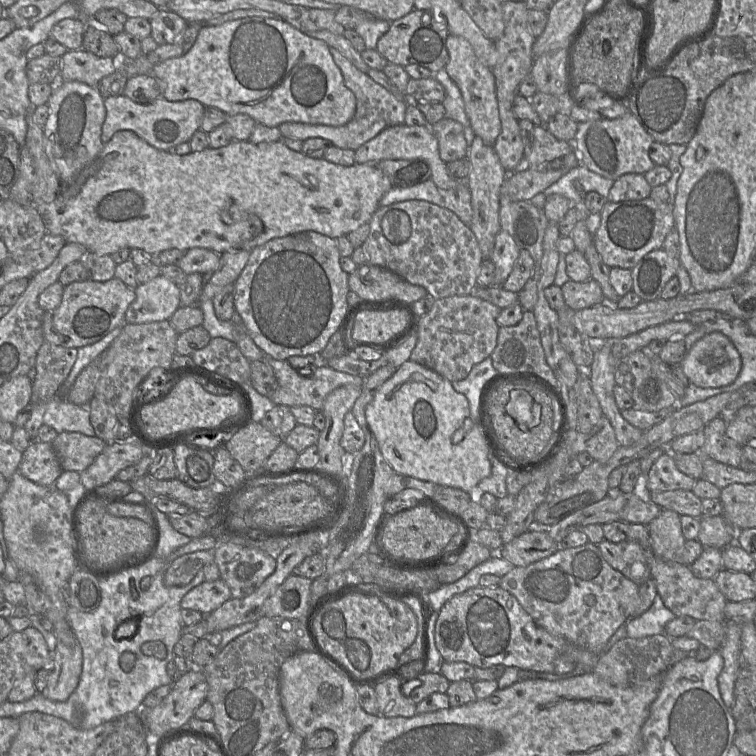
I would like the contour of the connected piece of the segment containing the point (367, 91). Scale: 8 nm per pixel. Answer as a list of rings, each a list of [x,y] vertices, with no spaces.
[[[329,47],[335,64],[341,70],[345,86],[352,91],[356,98],[356,110],[353,118],[342,126],[311,125],[300,122],[284,122],[278,128],[284,138],[300,139],[323,138],[341,149],[357,150],[361,145],[374,138],[382,130],[405,124],[407,103],[397,99],[387,89],[376,83],[366,73],[358,70],[337,49]]]

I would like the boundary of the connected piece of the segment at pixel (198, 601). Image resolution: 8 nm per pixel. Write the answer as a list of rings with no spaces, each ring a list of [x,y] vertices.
[[[218,579],[213,582],[204,581],[191,589],[181,599],[183,609],[191,609],[208,615],[231,599],[230,589],[227,584]]]

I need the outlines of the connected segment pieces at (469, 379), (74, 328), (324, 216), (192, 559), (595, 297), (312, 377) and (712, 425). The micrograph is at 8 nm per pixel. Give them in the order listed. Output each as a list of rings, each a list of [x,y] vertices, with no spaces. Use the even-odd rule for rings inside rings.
[[[490,357],[474,365],[468,376],[460,381],[452,382],[452,387],[458,393],[463,394],[469,401],[470,415],[474,422],[480,412],[481,396],[486,384],[499,373],[492,364]]]
[[[118,278],[98,282],[85,280],[64,286],[60,304],[44,312],[42,332],[46,342],[66,348],[80,348],[98,342],[125,324],[125,313],[135,300],[134,289]]]
[[[131,130],[116,132],[112,138],[104,143],[99,155],[69,183],[61,185],[56,198],[45,206],[36,207],[41,214],[47,233],[62,236],[66,242],[83,245],[88,251],[97,255],[111,255],[123,249],[142,249],[149,254],[159,254],[168,249],[180,249],[187,251],[191,248],[205,248],[222,254],[231,250],[252,251],[257,246],[266,242],[288,235],[298,234],[307,231],[314,231],[327,237],[337,239],[348,235],[361,225],[368,223],[379,208],[381,198],[392,188],[389,178],[376,166],[376,163],[353,164],[342,166],[328,162],[324,158],[316,159],[296,152],[288,148],[281,140],[276,142],[262,142],[253,144],[247,141],[233,140],[221,148],[207,148],[199,152],[191,152],[186,155],[171,154],[168,151],[159,150]]]
[[[214,550],[196,551],[176,558],[165,570],[166,586],[188,584],[205,565],[214,562]]]
[[[593,278],[584,282],[569,280],[560,288],[565,304],[574,311],[593,307],[604,300],[601,286]]]
[[[265,356],[266,363],[273,369],[275,377],[278,381],[277,389],[272,393],[270,400],[275,404],[293,406],[309,406],[316,411],[322,411],[325,398],[335,389],[352,385],[363,387],[364,379],[358,375],[351,375],[348,373],[336,371],[327,366],[325,362],[314,367],[311,370],[295,369],[287,360],[277,360]]]
[[[717,417],[703,428],[705,442],[699,454],[729,466],[740,467],[744,462],[742,445],[727,436],[727,422],[728,418]]]

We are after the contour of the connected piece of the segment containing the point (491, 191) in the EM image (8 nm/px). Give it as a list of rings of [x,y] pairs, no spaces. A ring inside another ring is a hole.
[[[475,136],[473,142],[468,147],[466,157],[468,157],[471,163],[471,170],[466,181],[471,192],[473,210],[469,228],[478,242],[483,259],[490,259],[494,248],[495,237],[501,231],[499,219],[500,189],[509,173],[501,165],[494,147],[486,145],[479,136]]]

